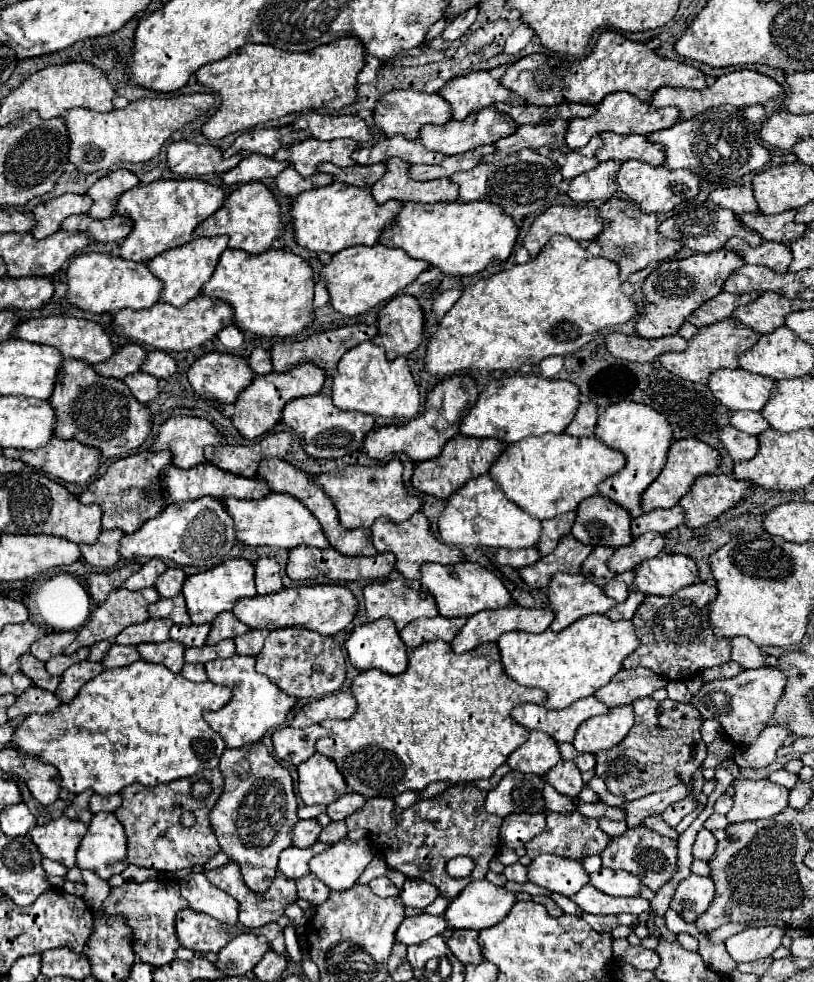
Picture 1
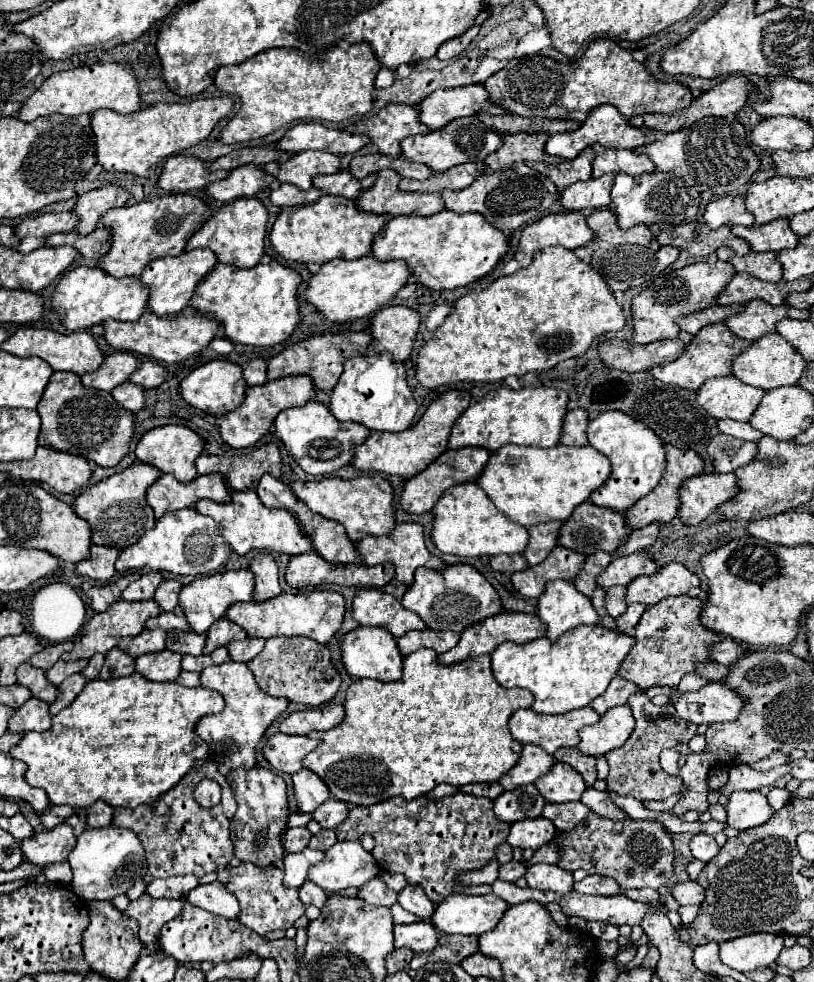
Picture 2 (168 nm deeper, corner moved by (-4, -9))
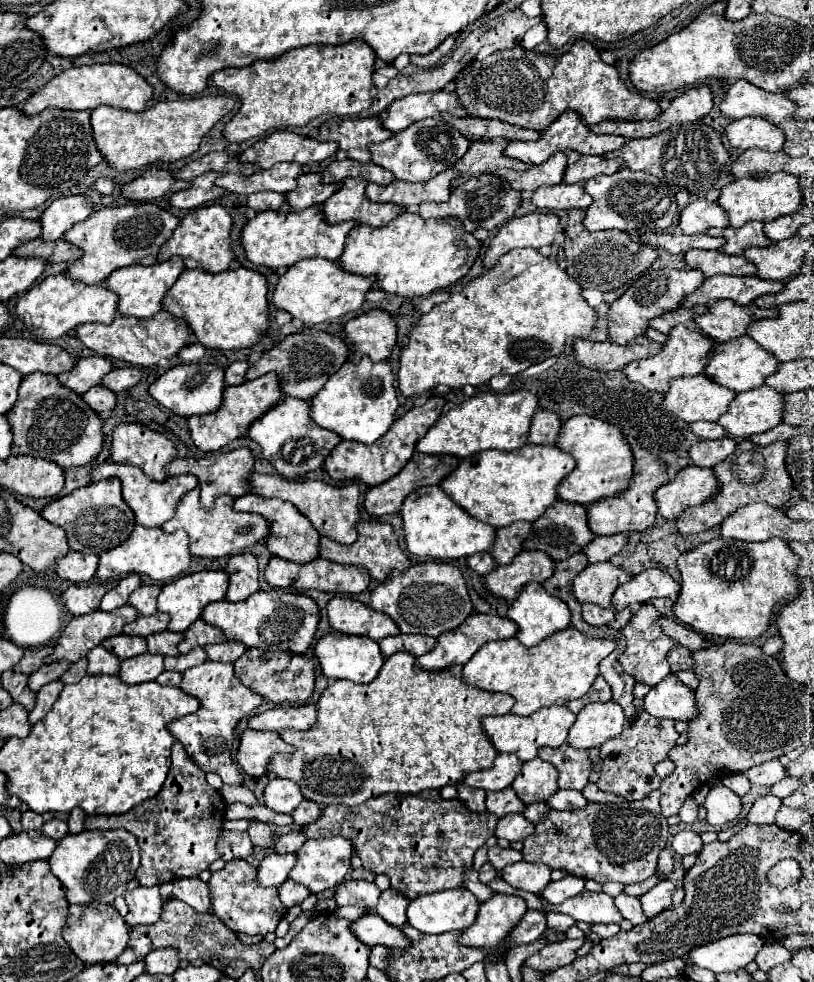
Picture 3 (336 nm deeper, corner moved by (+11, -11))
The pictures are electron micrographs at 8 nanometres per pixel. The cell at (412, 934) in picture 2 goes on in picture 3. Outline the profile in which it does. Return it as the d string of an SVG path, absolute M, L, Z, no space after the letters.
M366 913L352 921L352 933L366 945L384 945L384 947L406 947L408 939L398 927L392 927L376 913Z

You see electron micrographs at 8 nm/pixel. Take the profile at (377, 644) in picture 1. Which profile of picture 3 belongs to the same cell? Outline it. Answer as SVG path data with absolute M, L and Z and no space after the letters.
M336 631L324 635L316 643L314 655L320 661L320 669L322 669L324 677L328 677L328 679L350 679L350 681L356 681L356 683L374 681L374 677L378 675L378 671L384 663L384 657L382 657L376 641L372 641L368 637L358 637L358 635L354 635L354 637L340 635Z

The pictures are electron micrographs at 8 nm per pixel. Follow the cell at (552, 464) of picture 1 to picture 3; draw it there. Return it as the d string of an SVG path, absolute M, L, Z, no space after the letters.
M524 445L514 451L480 451L460 465L438 485L458 507L492 527L508 527L514 521L536 521L554 501L558 483L574 469L572 455L554 445Z

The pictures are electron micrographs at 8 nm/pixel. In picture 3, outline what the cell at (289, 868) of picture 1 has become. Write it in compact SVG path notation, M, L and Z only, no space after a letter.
M268 853L260 865L256 881L262 887L280 887L286 879L290 869L296 863L296 855L280 855L280 853Z

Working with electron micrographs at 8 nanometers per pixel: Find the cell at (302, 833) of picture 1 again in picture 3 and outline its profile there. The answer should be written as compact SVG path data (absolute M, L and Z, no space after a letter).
M250 819L250 827L248 827L248 835L252 839L254 845L260 845L260 847L272 847L272 843L278 839L274 835L274 829L268 825L268 823L262 823L258 819Z

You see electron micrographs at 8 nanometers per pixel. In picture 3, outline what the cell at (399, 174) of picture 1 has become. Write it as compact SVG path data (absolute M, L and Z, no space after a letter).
M344 179L342 187L322 203L324 221L334 225L352 219L356 223L380 227L404 213L402 207L392 203L368 203L368 199L364 199L364 187L364 179Z

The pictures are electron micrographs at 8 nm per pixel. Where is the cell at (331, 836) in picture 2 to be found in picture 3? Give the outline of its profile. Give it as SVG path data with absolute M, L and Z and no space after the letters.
M288 831L274 843L274 851L276 853L296 853L304 841L306 841L306 835L302 835L302 831Z

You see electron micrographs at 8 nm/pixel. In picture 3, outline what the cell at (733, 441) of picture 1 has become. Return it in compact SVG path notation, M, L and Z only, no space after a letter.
M730 437L718 441L698 441L694 447L690 447L690 459L698 467L716 467L722 459L734 453L734 447L736 441Z

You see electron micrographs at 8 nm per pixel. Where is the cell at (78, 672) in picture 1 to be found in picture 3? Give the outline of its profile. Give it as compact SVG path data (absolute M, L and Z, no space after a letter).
M52 681L48 685L44 685L38 693L36 693L36 707L30 713L30 723L38 723L40 719L46 717L46 713L52 709L52 705L56 703L60 691L62 691L62 683L60 681Z

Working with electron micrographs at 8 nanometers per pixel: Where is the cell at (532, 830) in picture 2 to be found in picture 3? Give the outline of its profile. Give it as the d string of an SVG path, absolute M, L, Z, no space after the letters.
M504 815L498 819L496 825L496 837L512 841L522 841L528 835L532 835L534 823L528 821L524 815Z

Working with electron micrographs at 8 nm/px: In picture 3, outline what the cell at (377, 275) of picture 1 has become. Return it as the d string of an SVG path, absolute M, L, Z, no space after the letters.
M304 259L288 267L288 271L278 279L272 293L272 303L276 309L288 311L294 319L300 319L306 325L318 325L360 309L372 285L372 277L346 273L338 267L338 263L326 259Z

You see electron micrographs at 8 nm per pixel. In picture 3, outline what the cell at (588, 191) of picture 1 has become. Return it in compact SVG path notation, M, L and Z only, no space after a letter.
M554 185L554 187L538 187L532 195L532 203L538 209L560 211L560 209L586 209L592 203L592 197L582 191L582 185Z

